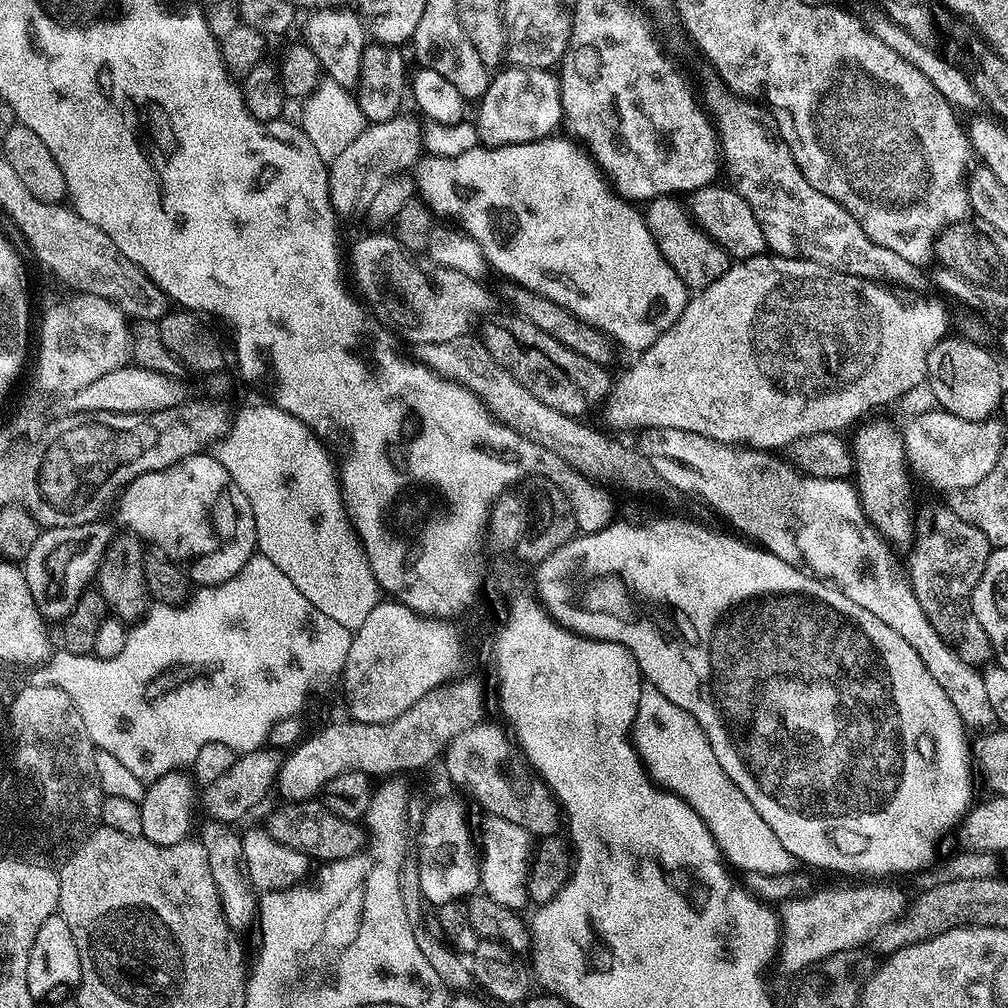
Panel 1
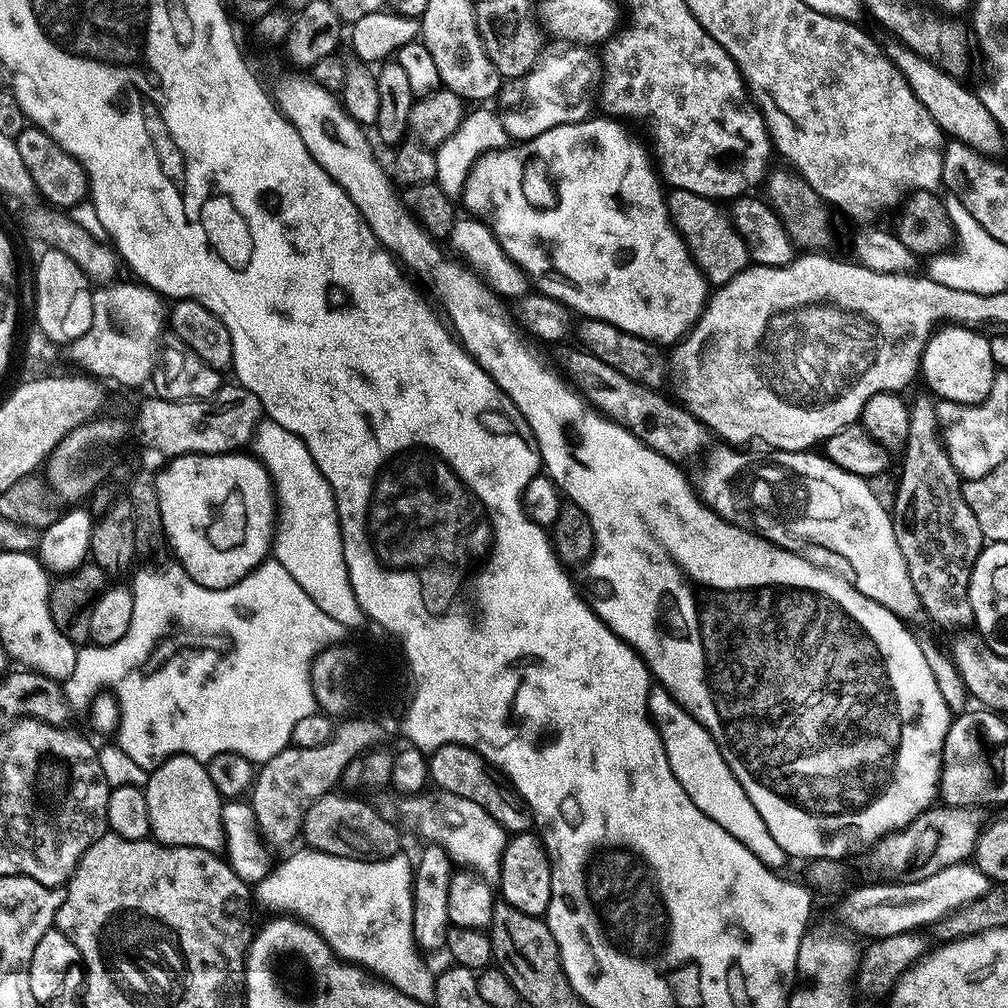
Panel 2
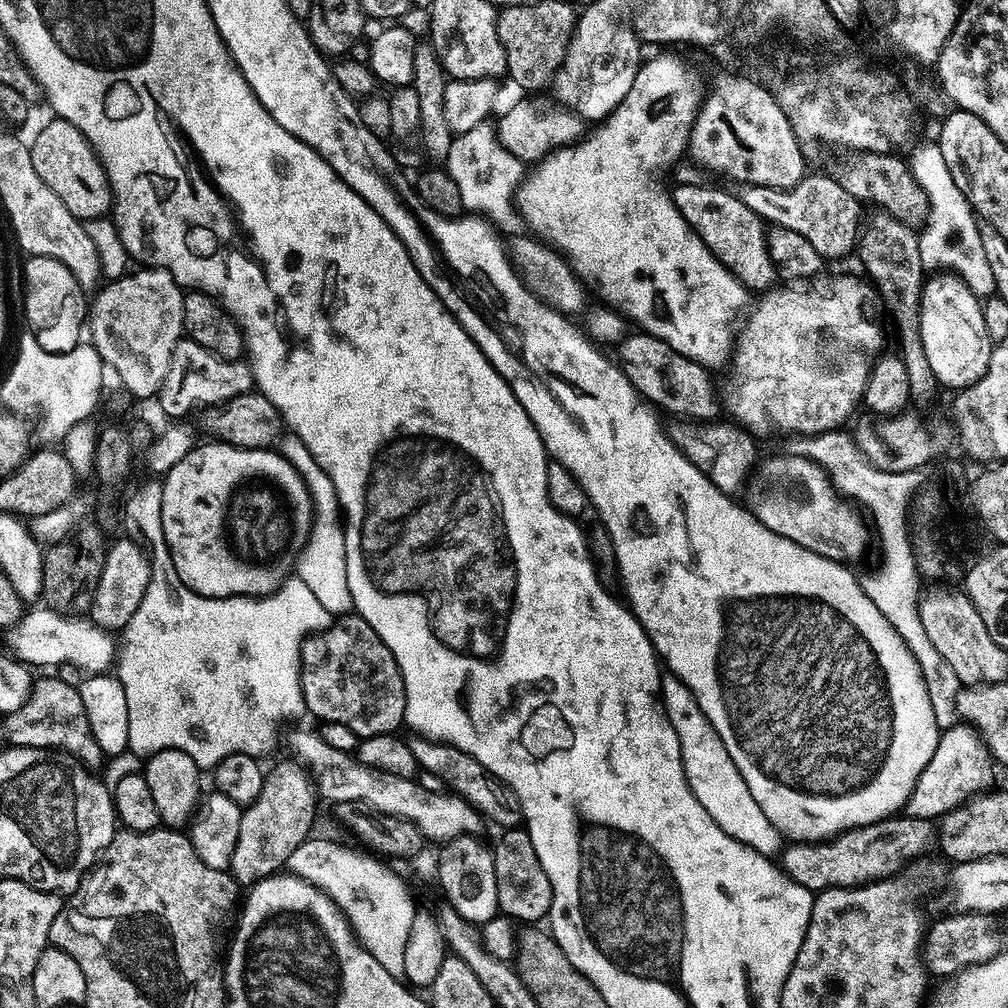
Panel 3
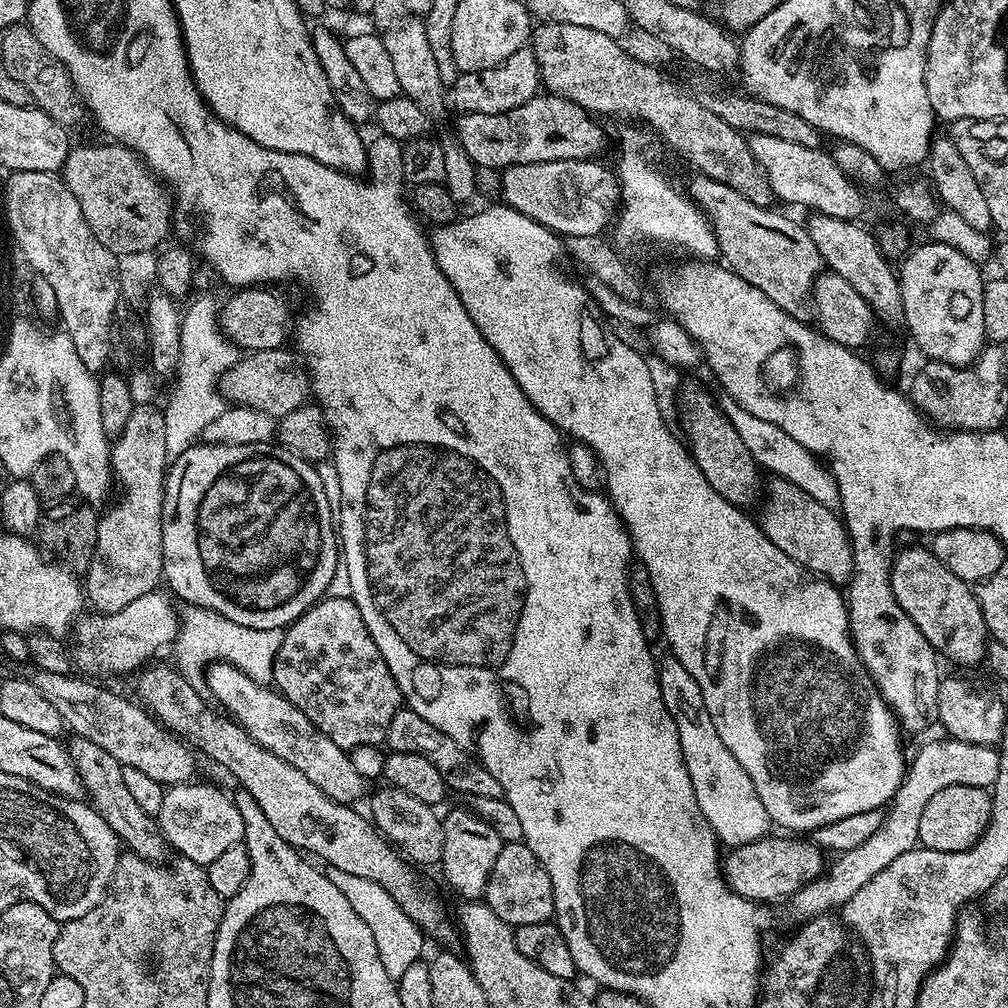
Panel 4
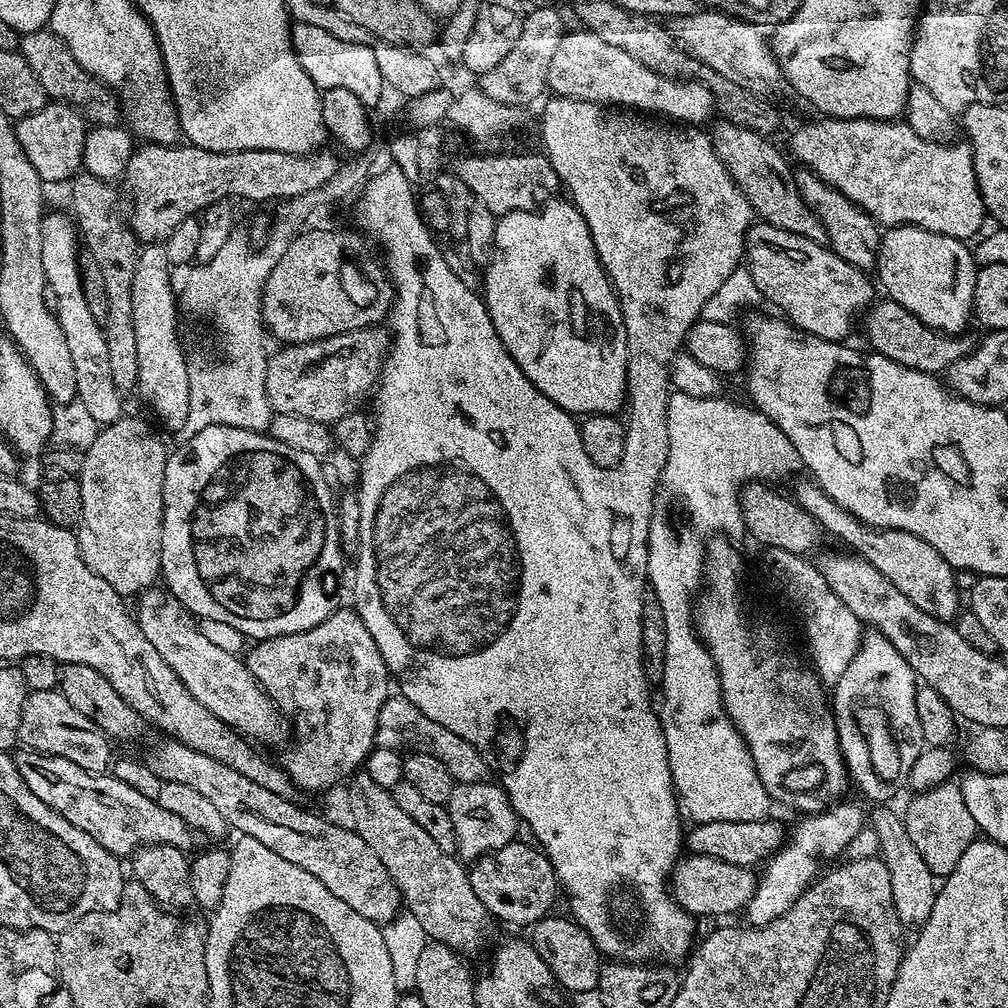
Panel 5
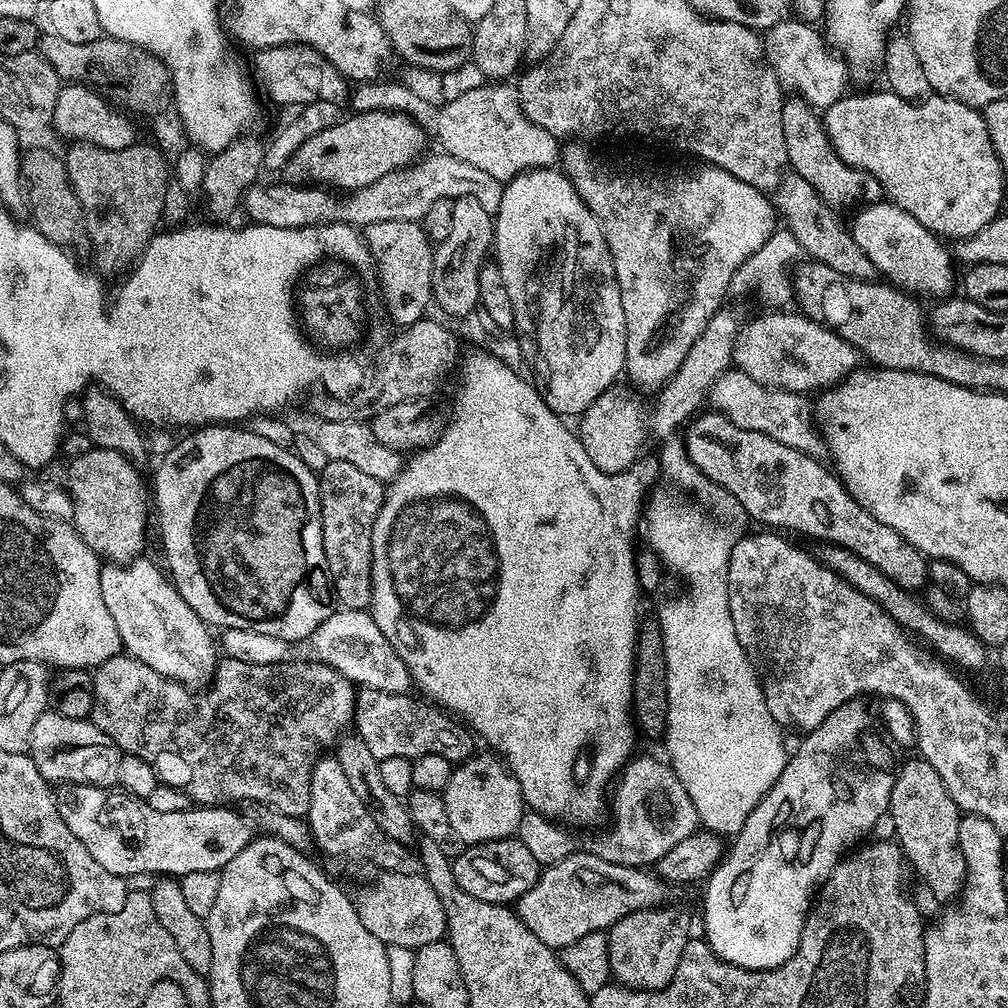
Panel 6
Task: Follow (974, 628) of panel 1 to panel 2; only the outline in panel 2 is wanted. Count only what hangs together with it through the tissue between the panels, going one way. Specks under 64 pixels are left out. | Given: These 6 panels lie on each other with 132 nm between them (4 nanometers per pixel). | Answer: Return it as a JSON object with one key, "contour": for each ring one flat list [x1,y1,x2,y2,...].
{"contour":[[931,395,916,396,908,404,909,434,902,447,904,469,900,472,900,481,896,484,896,497,890,500,890,511,894,522,894,538,898,538,898,547,902,549,902,558,906,558,906,570,910,570,910,582,923,614,936,624,952,630,964,630,973,623,972,607,968,597,970,574,976,570,976,559,984,549,985,539,974,510,966,506,962,478,950,462,950,454,944,445,940,430,940,419,936,413,936,400]]}

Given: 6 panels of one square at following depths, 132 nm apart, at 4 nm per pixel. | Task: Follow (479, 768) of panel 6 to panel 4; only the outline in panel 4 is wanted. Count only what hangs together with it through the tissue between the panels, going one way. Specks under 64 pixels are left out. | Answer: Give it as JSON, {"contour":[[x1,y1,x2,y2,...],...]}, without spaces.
{"contour":[[468,806,452,808,442,816,444,822,444,845,439,867,444,868,444,876,453,890,465,901,480,900,486,890,486,882,490,878,490,870,494,870,494,858,504,849,505,842,491,824,473,812]]}

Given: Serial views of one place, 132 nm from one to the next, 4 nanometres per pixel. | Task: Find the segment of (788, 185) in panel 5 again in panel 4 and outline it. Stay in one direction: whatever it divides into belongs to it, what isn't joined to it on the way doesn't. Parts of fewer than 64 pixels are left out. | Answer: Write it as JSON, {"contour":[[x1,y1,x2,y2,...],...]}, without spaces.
{"contour":[[544,22,530,37,530,47,538,58,540,67,540,83,551,95,562,96,565,100,574,102,585,112,600,118,629,116,632,120,645,120,658,135,665,136,669,144,696,167,695,171,699,175,709,176,714,178,714,182,722,182,738,190,742,198,750,198,750,202,758,206,773,207,772,184,761,170,760,163,754,158,745,133,722,122,718,114,710,114,710,110,702,106,699,98,695,95,692,97,686,89,679,88,674,81,663,76,654,65,635,60,630,53,624,52,620,44,623,43,618,42,617,37,602,34,602,30,590,30,587,26,577,24]]}

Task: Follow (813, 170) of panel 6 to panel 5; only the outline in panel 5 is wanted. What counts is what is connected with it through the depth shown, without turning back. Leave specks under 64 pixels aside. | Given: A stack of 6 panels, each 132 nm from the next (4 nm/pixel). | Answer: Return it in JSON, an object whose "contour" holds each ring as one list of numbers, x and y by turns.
{"contour":[[797,167,795,173,798,192,802,194,806,204,814,210,814,214,818,214,824,227,828,247,838,254,838,258,850,262,850,266,858,266,865,270,875,269,882,232,873,216,854,202,850,202,846,194,822,182,822,178,818,178,818,174,814,174,809,168]]}

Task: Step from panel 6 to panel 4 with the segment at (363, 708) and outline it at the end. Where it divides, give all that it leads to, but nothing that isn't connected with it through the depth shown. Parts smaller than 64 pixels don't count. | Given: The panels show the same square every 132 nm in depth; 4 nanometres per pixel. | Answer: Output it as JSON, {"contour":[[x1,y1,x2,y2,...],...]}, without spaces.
{"contour":[[407,706,401,707,400,712,394,714,394,718,390,718,390,730,386,744,393,752,422,754,426,758,430,758,430,762,434,762,434,766,438,766,438,774,442,774,442,778,453,793,466,792,466,796,470,798,481,795,485,798,505,799,502,782,498,782,498,778,494,778,494,774,490,774,490,770,486,770,486,766,480,763,473,753,458,746,458,742,454,742,454,738,442,734,442,730,438,730,438,726,430,726,430,722,426,722,426,718,422,718]]}

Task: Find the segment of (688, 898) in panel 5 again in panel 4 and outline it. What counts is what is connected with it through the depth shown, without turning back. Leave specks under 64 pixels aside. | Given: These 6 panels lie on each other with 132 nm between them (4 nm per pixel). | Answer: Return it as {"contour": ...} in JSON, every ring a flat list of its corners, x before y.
{"contour":[[769,834,749,844,731,849,723,857,724,881,742,898,757,902,772,902,790,898,805,884,817,880,826,871,826,852,808,838,793,838,788,834]]}

